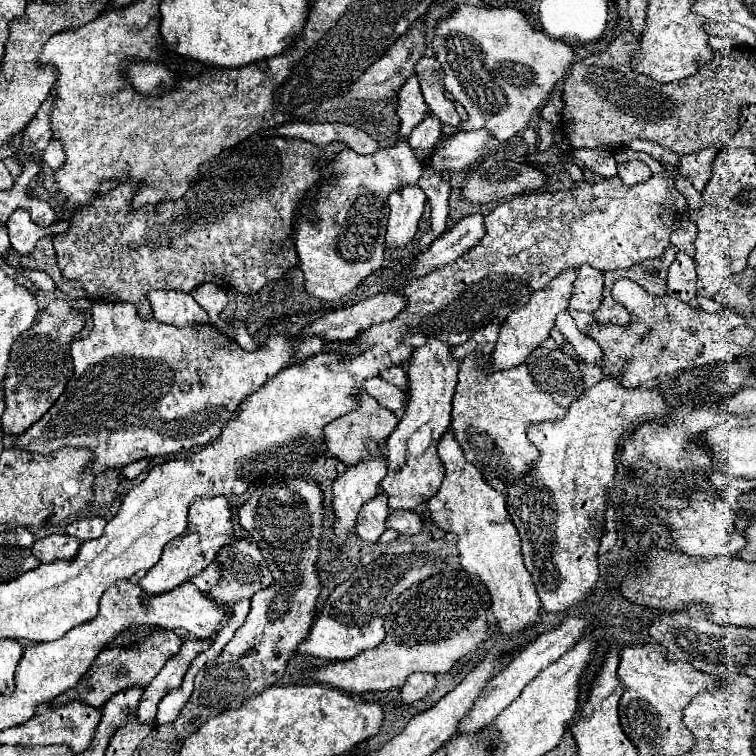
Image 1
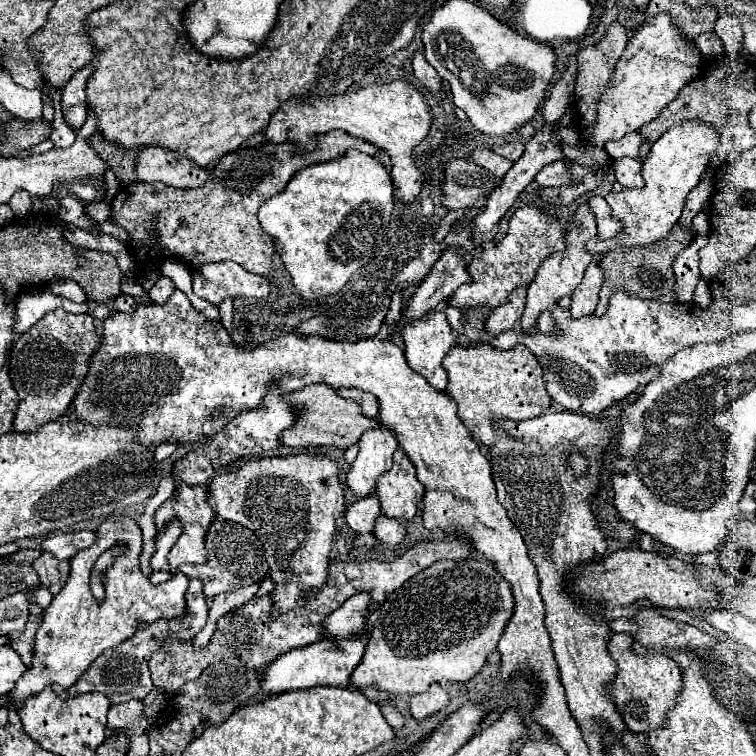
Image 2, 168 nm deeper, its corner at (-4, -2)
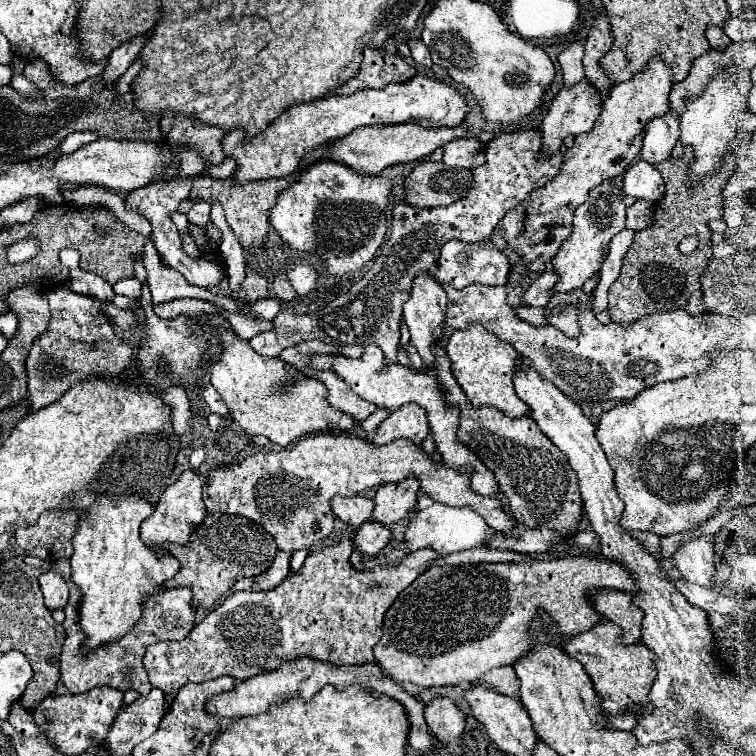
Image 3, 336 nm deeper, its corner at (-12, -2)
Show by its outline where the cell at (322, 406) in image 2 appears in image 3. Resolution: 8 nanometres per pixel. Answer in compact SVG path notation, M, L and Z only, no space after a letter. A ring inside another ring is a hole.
M222 333L222 347L220 361L210 367L212 385L232 411L234 423L248 435L266 437L280 447L288 447L294 439L304 435L328 431L352 433L356 429L356 421L348 417L348 413L340 413L328 405L328 389L322 381L304 377L298 369L280 359L258 355L248 341L232 333Z

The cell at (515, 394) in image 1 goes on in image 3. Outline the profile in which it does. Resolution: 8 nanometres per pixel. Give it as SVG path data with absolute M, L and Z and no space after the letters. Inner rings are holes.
M470 325L464 331L454 331L446 343L448 359L452 361L452 373L466 393L468 401L478 409L482 405L494 405L508 417L517 419L530 413L528 405L514 393L514 375L524 365L524 357L496 335L488 333L482 325Z

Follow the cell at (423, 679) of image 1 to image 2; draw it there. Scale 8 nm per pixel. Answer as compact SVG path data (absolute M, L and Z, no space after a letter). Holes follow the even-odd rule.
M436 683L426 693L412 695L412 699L410 699L410 713L412 713L412 717L416 721L424 721L426 717L446 709L448 703L450 703L448 693Z

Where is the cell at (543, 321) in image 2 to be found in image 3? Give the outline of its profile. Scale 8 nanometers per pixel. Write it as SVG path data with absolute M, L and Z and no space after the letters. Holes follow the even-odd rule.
M522 305L522 307L516 309L516 315L518 315L522 321L532 323L534 327L544 327L544 325L548 325L548 321L546 321L546 317L544 317L544 307L526 307L526 305Z

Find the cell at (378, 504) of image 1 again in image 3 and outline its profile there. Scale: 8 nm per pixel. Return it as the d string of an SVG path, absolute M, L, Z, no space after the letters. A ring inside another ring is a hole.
M356 495L350 499L348 497L334 497L332 499L334 515L340 521L344 521L346 525L352 525L356 529L372 517L372 509L374 509L374 501L370 497Z

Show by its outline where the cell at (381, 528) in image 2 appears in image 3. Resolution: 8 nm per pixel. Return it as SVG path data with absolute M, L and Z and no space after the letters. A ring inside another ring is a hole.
M368 521L356 531L356 549L360 549L366 555L380 553L392 537L392 531L386 525L380 525L378 521Z

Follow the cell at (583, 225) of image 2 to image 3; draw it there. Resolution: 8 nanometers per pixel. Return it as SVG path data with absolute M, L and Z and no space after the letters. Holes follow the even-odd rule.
M604 181L598 187L594 187L590 191L588 199L574 211L572 233L560 245L560 251L556 253L556 257L550 261L552 263L552 271L558 275L558 281L552 287L552 293L564 293L564 291L580 289L586 279L590 279L594 273L600 271L610 239L618 231L624 229L626 205L622 203L620 195L622 195L622 189L614 181Z

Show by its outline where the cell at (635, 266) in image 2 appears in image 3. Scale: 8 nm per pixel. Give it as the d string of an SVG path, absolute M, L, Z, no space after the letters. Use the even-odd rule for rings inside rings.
M686 147L684 157L670 157L654 165L664 177L666 193L656 203L654 223L642 231L636 231L634 243L624 255L622 271L608 289L608 313L614 323L632 323L654 311L686 309L692 315L706 311L702 301L700 277L704 275L704 269L708 269L708 261L712 259L712 233L708 229L708 223L712 219L722 219L722 187L736 169L736 159L724 161L724 165L714 175L704 177L700 183L692 185L688 183L690 163L692 149ZM690 235L698 237L698 247L690 255L684 255L680 253L678 243Z

